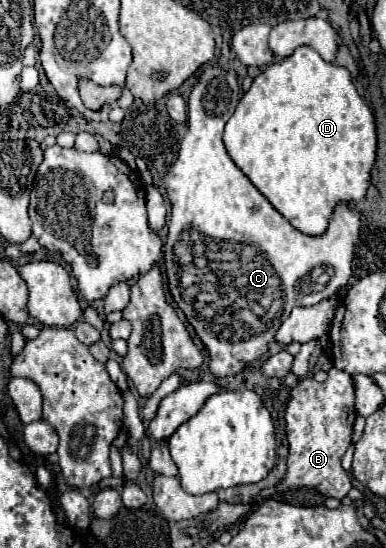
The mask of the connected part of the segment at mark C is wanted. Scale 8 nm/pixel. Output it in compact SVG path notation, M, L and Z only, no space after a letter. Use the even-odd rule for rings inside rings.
M207 67L199 83L189 95L187 107L187 135L181 141L177 163L173 163L165 173L165 189L171 201L171 221L169 235L163 247L165 269L169 279L169 291L177 305L183 309L189 323L195 327L199 339L209 351L209 369L215 377L229 377L243 371L245 363L259 359L267 353L267 345L275 337L275 329L289 317L291 309L309 307L319 301L329 299L351 277L351 263L355 255L355 245L361 235L361 213L355 203L339 203L329 221L329 229L323 235L305 235L297 231L249 181L249 177L231 161L221 135L227 119L239 103L237 77L221 67ZM215 237L231 237L237 241L215 241Z

